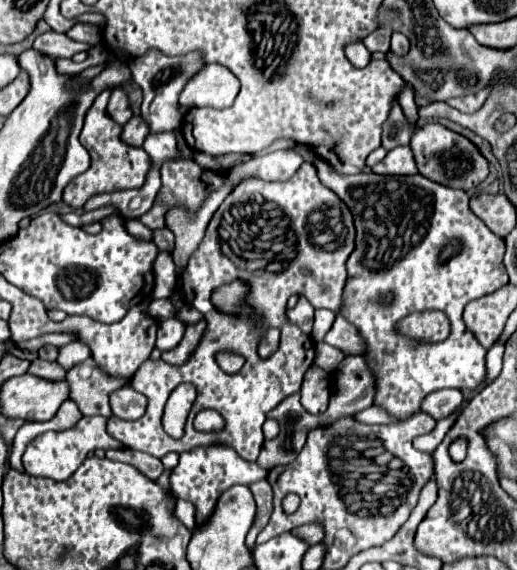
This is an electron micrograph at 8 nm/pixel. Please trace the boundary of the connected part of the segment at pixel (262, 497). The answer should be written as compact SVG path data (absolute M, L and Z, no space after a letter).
M267 480L255 482L249 488L251 488L257 506L255 522L247 534L247 546L249 546L249 550L253 550L257 534L265 528L265 524L273 512L273 490L271 490L271 484Z

